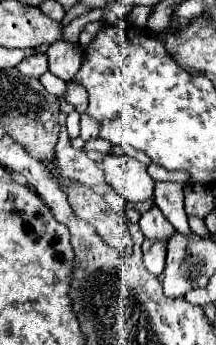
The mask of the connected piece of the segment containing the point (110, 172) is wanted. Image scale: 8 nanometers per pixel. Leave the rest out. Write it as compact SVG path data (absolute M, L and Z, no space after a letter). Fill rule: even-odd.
M107 156L101 162L109 184L123 196L125 202L153 200L155 180L147 176L147 166L129 156Z

